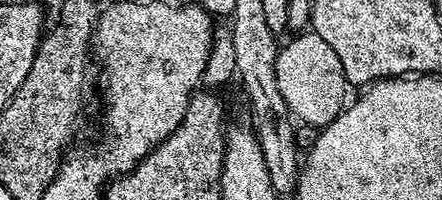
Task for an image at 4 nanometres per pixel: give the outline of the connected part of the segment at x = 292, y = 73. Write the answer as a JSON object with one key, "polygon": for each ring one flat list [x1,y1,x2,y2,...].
{"polygon":[[312,31,305,32,290,43,285,42,279,50,276,63,277,89,293,118,325,127,342,112,348,82,336,51]]}

